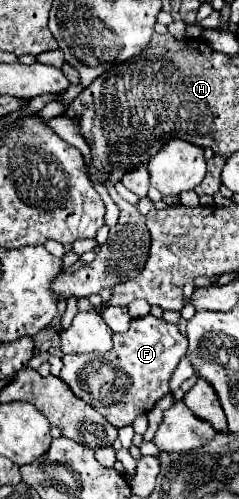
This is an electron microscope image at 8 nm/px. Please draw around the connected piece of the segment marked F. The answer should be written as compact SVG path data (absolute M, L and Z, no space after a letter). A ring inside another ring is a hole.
M147 314L145 318L131 320L125 334L113 334L113 348L109 352L97 354L97 368L93 370L93 376L97 376L99 386L89 386L89 372L85 372L85 368L89 368L89 354L63 356L63 370L59 378L65 380L65 384L71 384L71 392L97 408L109 424L121 428L131 424L137 416L147 414L157 400L171 392L169 378L185 352L187 338L179 332L179 328L163 318ZM99 360L103 366L99 366Z

